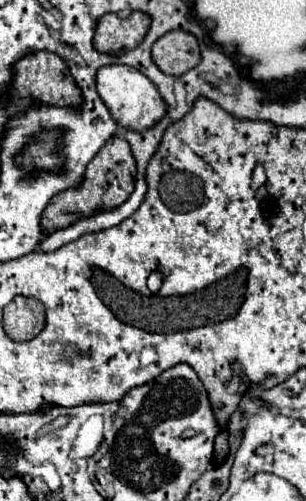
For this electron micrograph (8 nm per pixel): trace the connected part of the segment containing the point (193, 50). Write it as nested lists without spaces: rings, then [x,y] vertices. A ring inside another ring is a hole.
[[[172,30],[158,38],[152,48],[156,66],[170,76],[180,76],[200,64],[200,46],[194,34],[186,30]]]

